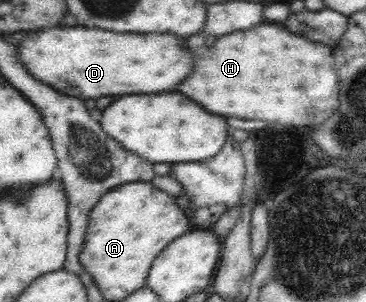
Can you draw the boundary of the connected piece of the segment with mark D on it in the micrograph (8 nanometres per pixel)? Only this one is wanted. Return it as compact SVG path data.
M47 28L23 36L17 57L35 79L65 92L67 96L81 96L98 100L101 96L121 94L160 94L175 88L193 72L193 54L185 52L183 40L173 34L119 34L97 28Z

